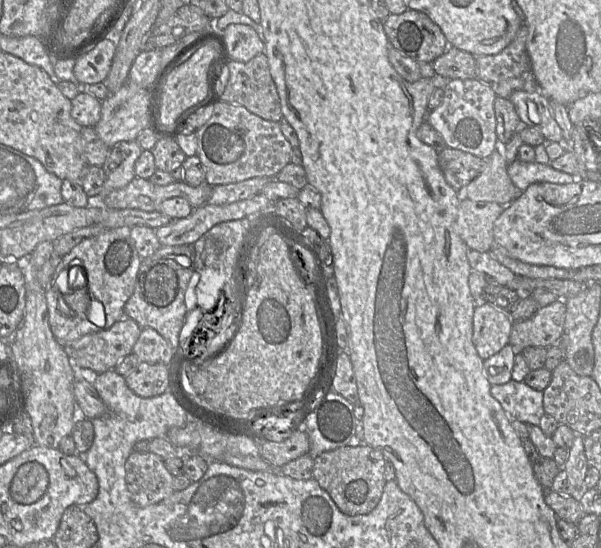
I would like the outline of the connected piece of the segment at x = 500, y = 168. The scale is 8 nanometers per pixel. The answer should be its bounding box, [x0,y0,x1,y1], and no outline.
[458,147,521,207]

